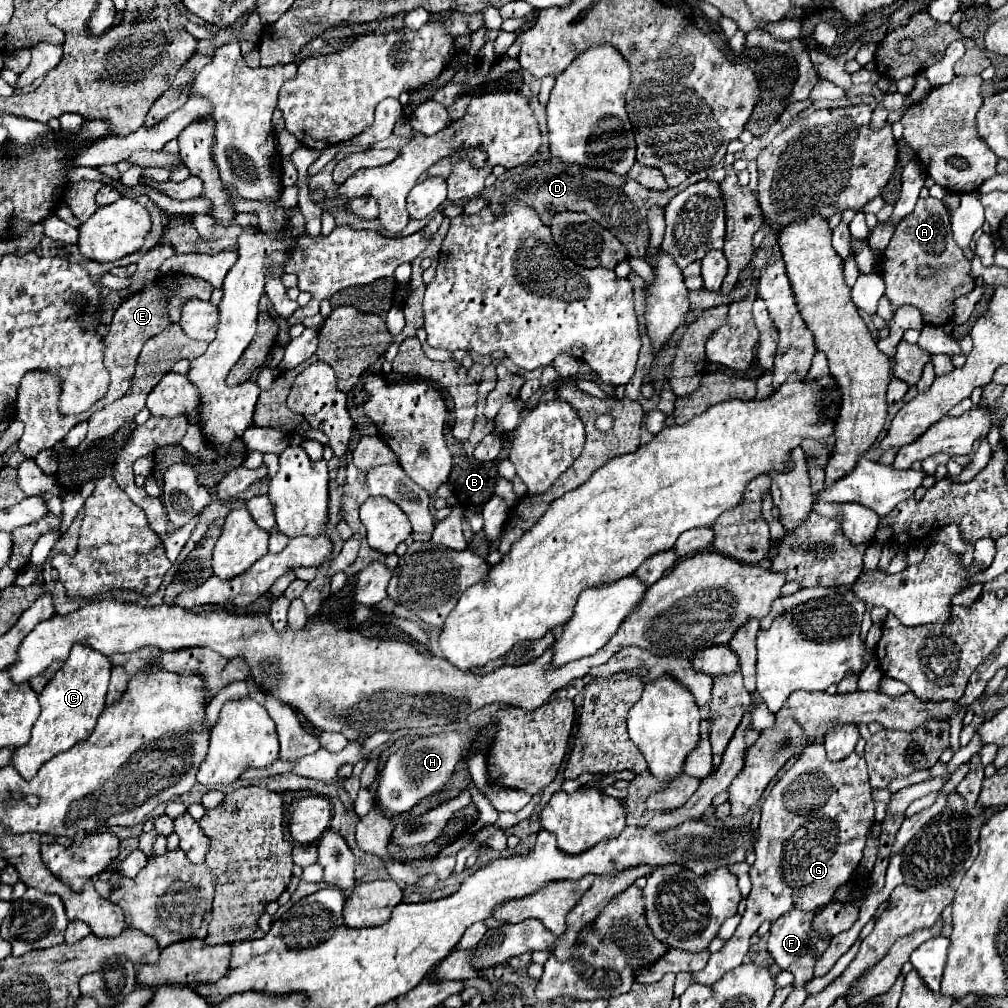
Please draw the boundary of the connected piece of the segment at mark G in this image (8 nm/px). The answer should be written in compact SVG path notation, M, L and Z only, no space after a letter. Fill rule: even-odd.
M817 742L805 744L797 762L777 780L777 784L769 790L769 794L763 802L759 840L755 846L757 860L749 870L753 888L747 898L747 908L741 918L741 924L737 926L737 930L729 938L729 942L719 952L711 954L703 972L691 974L693 984L711 986L723 974L737 968L749 950L751 934L757 932L757 928L765 920L775 922L779 916L783 916L791 910L811 912L811 910L817 910L817 908L829 904L833 900L835 890L843 882L847 882L851 878L851 874L857 870L861 856L863 856L867 836L869 836L869 830L873 824L875 824L875 800L871 796L871 786L867 780L867 764L865 764L864 755L852 752L841 761L831 762L825 756L823 744L817 744ZM815 812L819 812L821 818L829 818L829 820L817 820Z

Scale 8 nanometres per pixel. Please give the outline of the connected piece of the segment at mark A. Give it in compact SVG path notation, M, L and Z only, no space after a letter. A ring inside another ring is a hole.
M919 198L911 216L903 218L895 228L895 234L881 254L881 276L885 278L885 296L891 300L893 312L901 306L915 306L923 314L923 322L931 326L945 326L953 320L953 304L957 298L967 296L975 288L975 278L971 276L971 264L963 256L963 250L953 240L949 210L941 200ZM921 266L941 268L931 278L919 278L917 270Z

